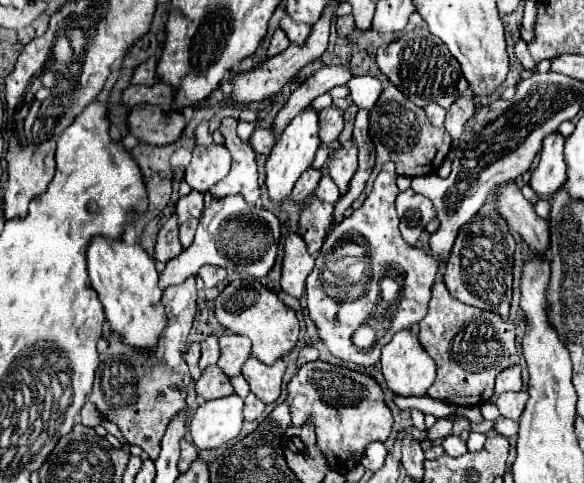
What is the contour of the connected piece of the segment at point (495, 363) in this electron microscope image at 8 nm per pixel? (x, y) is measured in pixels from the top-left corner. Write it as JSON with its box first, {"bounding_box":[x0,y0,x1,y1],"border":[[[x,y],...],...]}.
{"bounding_box":[419,279,519,405],"border":[[[442,279],[431,289],[429,313],[419,323],[419,343],[437,363],[437,379],[429,387],[429,397],[453,405],[479,405],[493,395],[497,373],[517,365],[519,355],[515,347],[515,321],[503,319],[491,311],[461,305],[447,293]]]}

